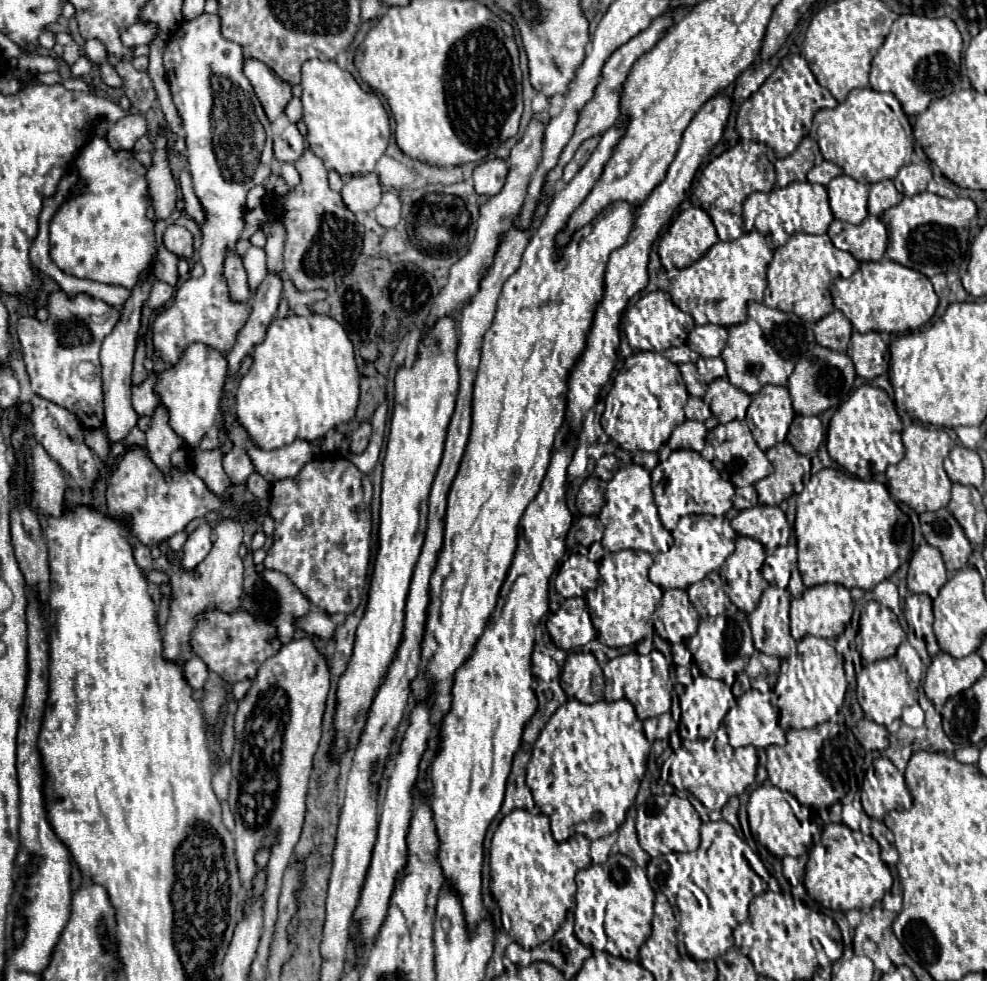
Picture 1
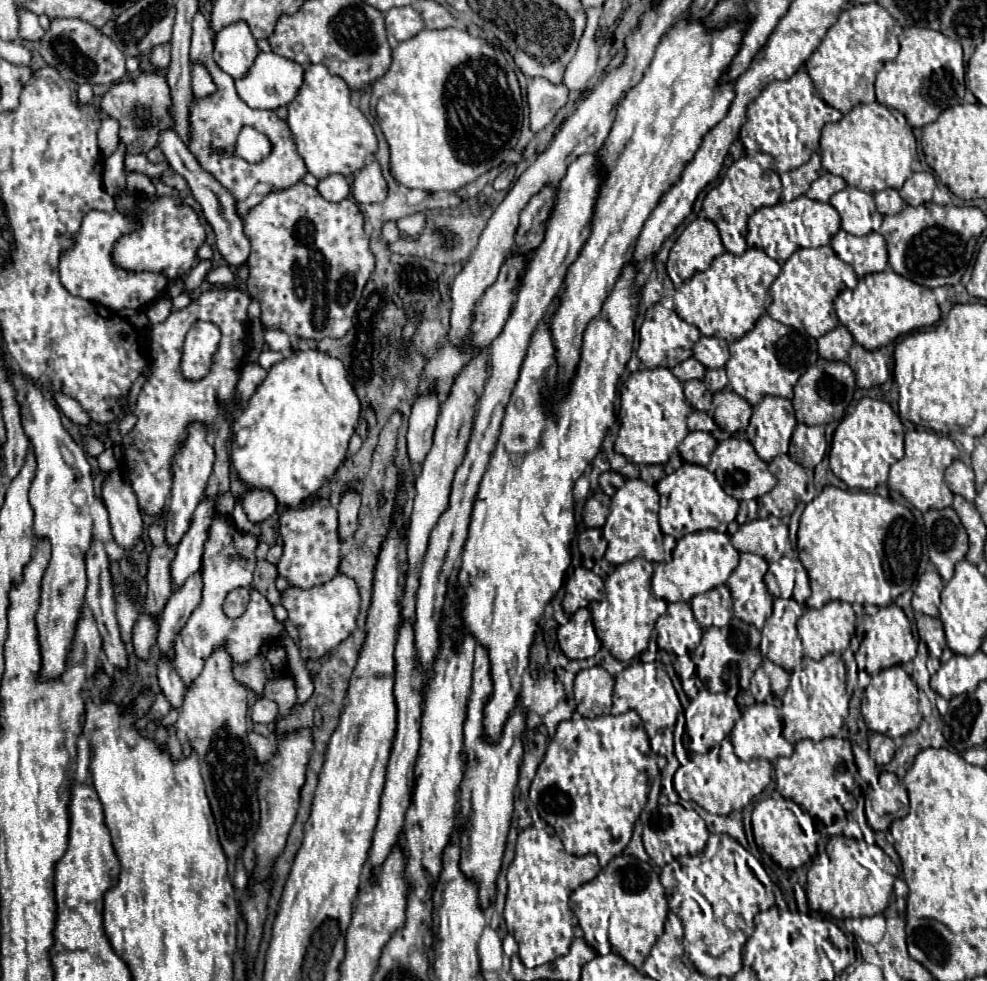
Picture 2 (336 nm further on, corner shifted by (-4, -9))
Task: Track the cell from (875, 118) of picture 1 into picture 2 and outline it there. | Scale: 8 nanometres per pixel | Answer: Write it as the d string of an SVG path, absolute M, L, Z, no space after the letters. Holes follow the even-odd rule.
M879 102L859 104L845 114L841 122L825 124L818 153L827 172L841 176L849 186L871 194L887 188L899 190L911 174L922 169L911 126L900 112Z

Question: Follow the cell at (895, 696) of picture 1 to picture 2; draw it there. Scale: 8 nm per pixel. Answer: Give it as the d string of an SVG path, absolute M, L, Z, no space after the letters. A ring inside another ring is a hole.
M891 666L875 674L871 678L871 684L865 690L865 696L861 702L861 714L869 730L879 732L889 738L905 736L907 732L915 730L919 726L921 714L917 708L917 686L911 680L911 676L901 666Z

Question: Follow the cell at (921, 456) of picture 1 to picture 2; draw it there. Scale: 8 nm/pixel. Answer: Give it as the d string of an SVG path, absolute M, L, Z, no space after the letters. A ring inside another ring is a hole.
M913 430L905 434L905 456L891 466L889 472L889 488L899 492L907 502L911 502L917 510L927 512L931 508L947 508L953 502L953 492L947 488L943 480L943 472L951 466L959 456L957 446L947 438L927 430Z

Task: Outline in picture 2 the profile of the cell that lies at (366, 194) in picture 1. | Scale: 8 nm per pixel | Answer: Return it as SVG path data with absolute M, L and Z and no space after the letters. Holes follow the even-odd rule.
M377 160L369 162L355 174L351 194L359 204L373 204L373 202L385 200L387 184L385 184L385 178L381 174Z

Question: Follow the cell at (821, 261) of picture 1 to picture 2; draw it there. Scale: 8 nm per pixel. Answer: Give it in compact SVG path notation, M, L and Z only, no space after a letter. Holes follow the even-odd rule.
M831 246L819 248L799 248L783 264L779 278L769 288L771 304L767 308L769 316L785 326L807 330L813 338L819 338L839 326L839 320L833 310L833 300L843 288L857 286L857 276L853 268L841 262Z

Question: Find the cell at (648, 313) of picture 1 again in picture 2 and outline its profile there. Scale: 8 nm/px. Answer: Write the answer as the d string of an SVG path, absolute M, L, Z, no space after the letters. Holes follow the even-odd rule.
M655 304L647 310L645 320L639 328L637 356L639 356L639 360L643 362L645 368L659 368L659 366L673 368L675 364L681 364L683 360L691 358L693 344L699 342L699 338L701 338L701 332L695 326L681 320L675 310L667 310L661 304Z

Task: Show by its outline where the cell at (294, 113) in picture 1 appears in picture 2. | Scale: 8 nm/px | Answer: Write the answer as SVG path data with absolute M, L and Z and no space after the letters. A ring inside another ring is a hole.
M259 52L247 74L237 80L237 92L241 100L251 108L275 110L279 106L287 106L297 96L301 84L303 84L303 68L297 62L287 60L275 52Z

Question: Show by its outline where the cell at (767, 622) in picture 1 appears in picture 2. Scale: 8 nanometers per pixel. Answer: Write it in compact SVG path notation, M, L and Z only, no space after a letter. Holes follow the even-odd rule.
M775 598L773 614L767 618L765 626L761 629L760 652L773 664L791 672L799 660L801 652L795 652L797 642L797 620L803 614L803 606L799 606L793 598L783 600Z

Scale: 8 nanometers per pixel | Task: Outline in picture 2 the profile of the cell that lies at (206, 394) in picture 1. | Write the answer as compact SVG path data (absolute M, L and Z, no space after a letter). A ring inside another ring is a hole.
M189 424L187 426L187 440L181 448L181 452L175 458L173 464L173 490L171 490L171 510L167 514L167 524L165 524L165 540L169 546L177 546L181 542L181 538L185 536L185 532L191 526L193 520L193 512L197 508L197 504L205 498L205 488L207 488L207 480L211 476L213 470L213 460L215 460L215 452L213 446L207 442L207 428L203 424Z

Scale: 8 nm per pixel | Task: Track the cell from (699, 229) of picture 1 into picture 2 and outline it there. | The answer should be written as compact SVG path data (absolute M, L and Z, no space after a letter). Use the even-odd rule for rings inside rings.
M707 218L693 220L673 244L666 262L666 272L678 288L695 272L707 270L713 258L725 254L717 226Z

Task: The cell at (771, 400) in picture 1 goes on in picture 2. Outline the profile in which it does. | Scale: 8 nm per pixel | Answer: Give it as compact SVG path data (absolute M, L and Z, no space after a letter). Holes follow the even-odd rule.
M767 396L761 404L753 406L753 416L747 428L747 438L761 460L771 462L779 454L787 454L791 432L797 420L787 398Z

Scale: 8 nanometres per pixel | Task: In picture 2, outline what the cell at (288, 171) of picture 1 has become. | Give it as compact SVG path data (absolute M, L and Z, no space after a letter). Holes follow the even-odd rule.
M331 174L323 180L319 180L317 190L329 202L341 202L343 198L349 196L349 184L341 174Z

